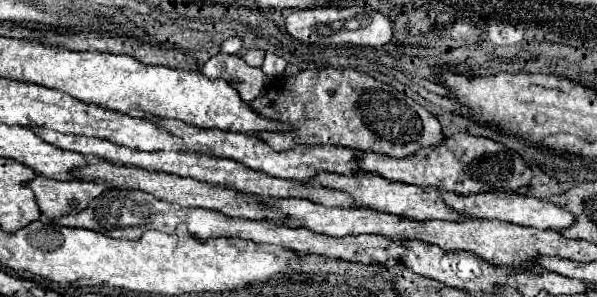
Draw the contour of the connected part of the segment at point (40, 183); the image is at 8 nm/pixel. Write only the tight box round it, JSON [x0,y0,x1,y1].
[26,175,108,219]

